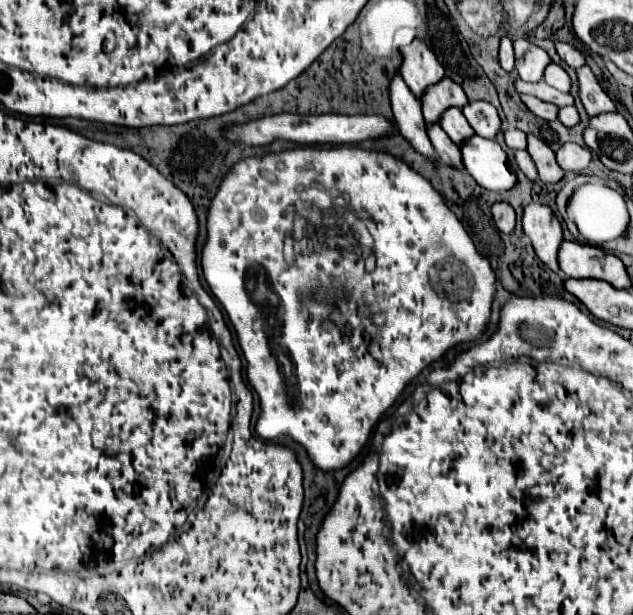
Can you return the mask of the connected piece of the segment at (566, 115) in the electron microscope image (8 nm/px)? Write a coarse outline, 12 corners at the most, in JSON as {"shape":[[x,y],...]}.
{"shape":[[574,106],[558,110],[558,120],[564,126],[578,124],[578,112]]}

